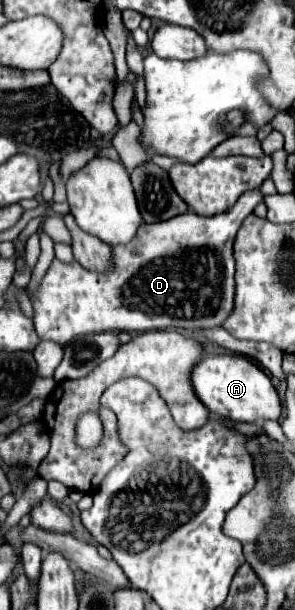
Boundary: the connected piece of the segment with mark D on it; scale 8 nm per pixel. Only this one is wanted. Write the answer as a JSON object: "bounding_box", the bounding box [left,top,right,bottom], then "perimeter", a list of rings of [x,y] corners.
{"bounding_box":[31,189,263,347],"perimeter":[[[259,189],[245,191],[237,203],[219,215],[201,217],[193,211],[177,215],[161,223],[143,223],[135,237],[121,245],[111,247],[113,251],[113,269],[109,271],[91,271],[81,267],[77,261],[63,263],[53,259],[49,265],[39,291],[31,297],[35,307],[35,331],[41,339],[49,339],[65,347],[77,335],[101,333],[101,331],[133,331],[143,333],[151,329],[209,329],[221,327],[223,321],[233,311],[235,297],[235,259],[233,259],[233,241],[243,219],[253,213],[255,207],[263,201]]]}

